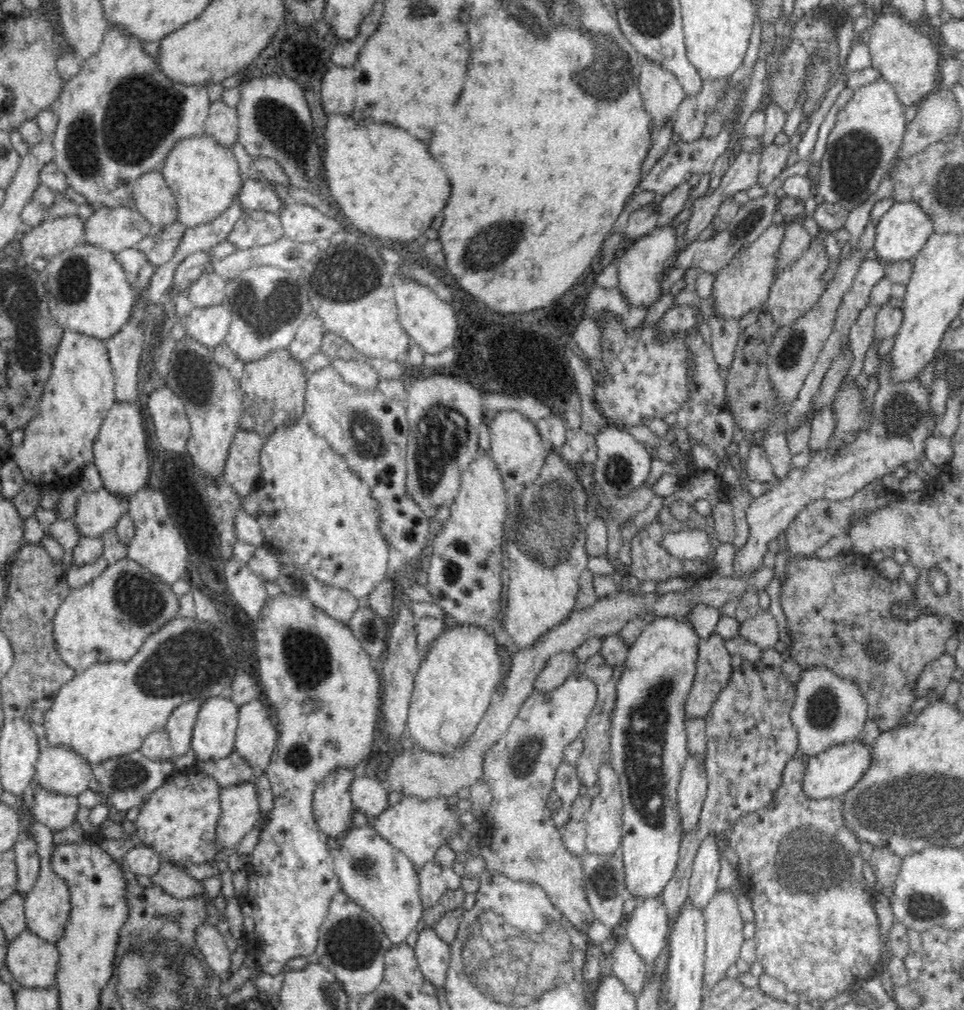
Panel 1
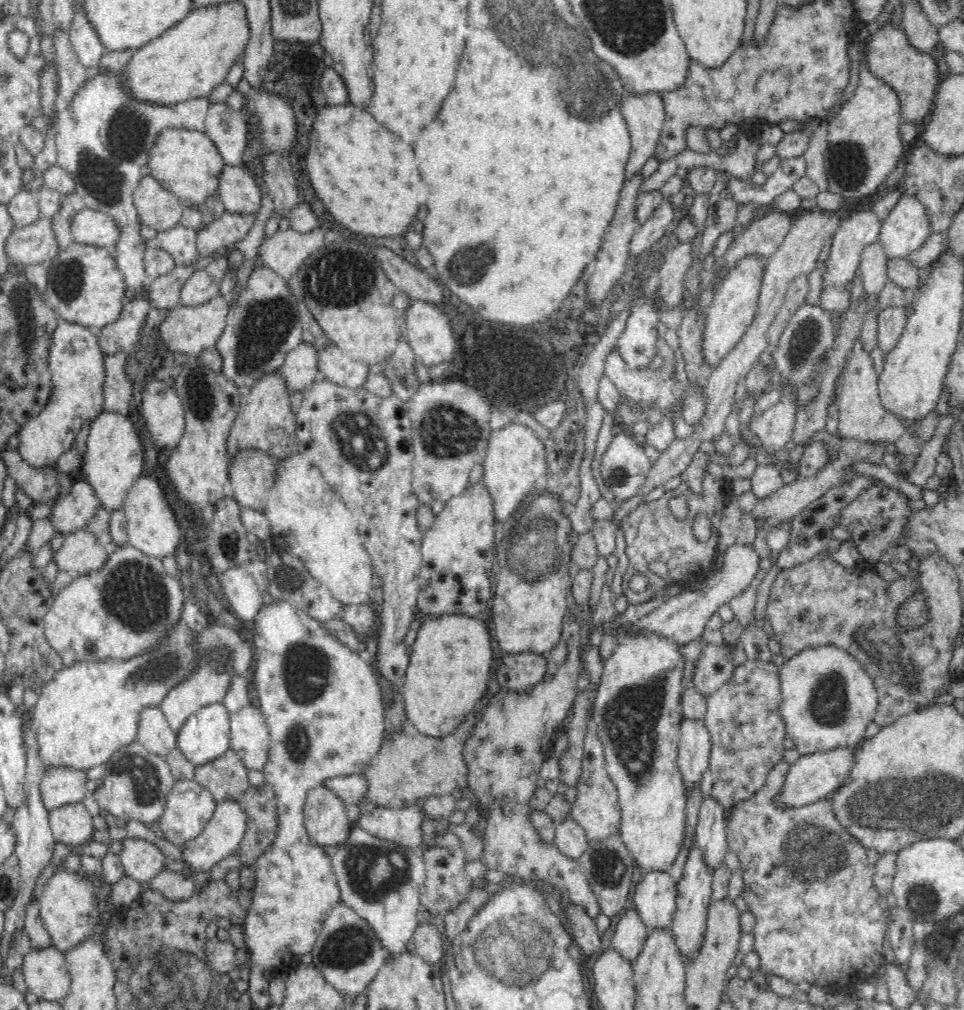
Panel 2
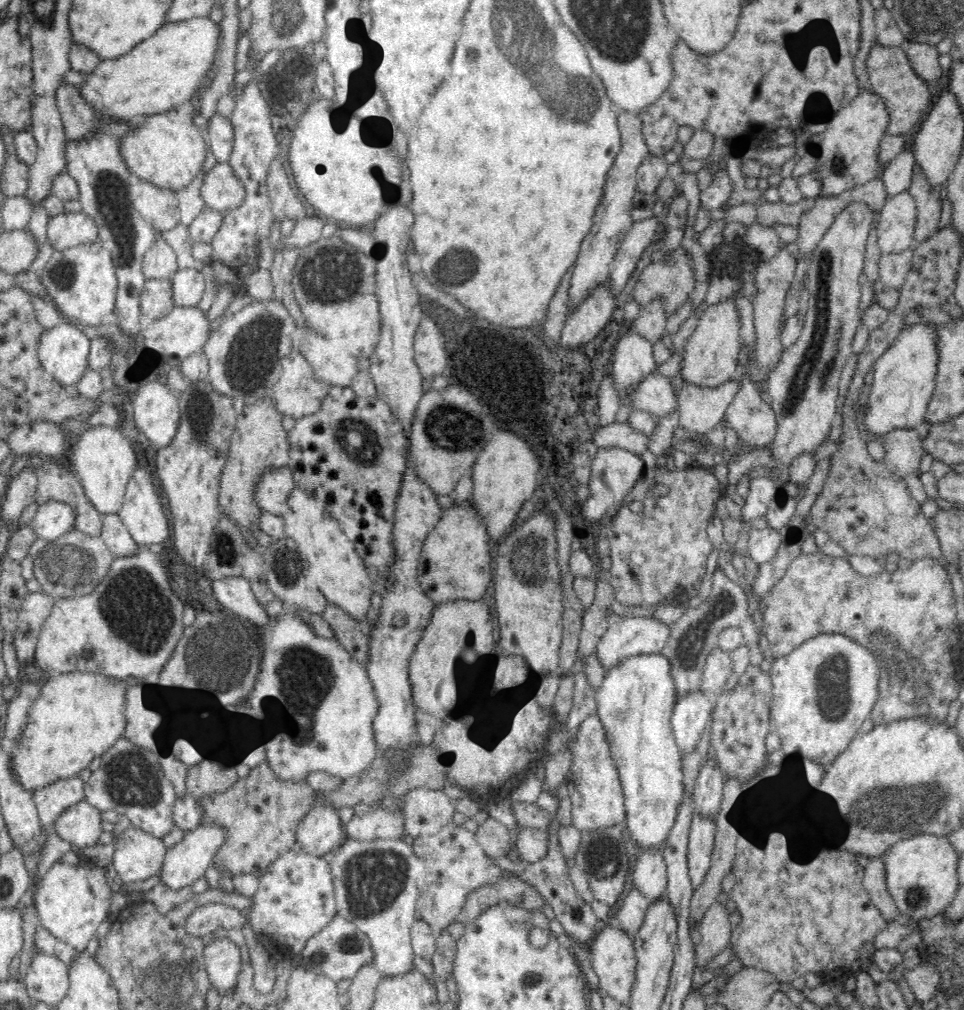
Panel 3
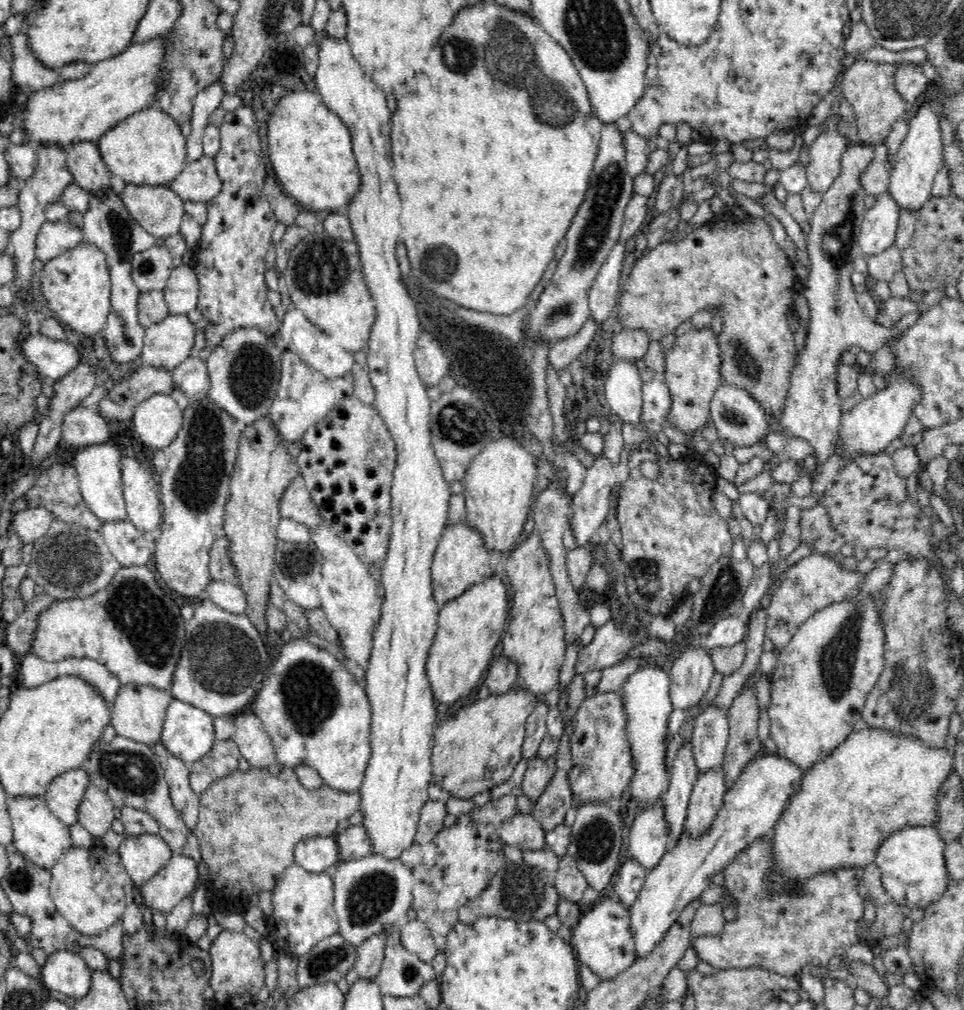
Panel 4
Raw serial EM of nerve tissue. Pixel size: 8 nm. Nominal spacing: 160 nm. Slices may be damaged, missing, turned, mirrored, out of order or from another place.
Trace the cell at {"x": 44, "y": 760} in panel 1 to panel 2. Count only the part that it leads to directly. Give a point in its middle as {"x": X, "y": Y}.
{"x": 61, "y": 786}

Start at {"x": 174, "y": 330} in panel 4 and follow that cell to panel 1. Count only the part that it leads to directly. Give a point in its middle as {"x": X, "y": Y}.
{"x": 209, "y": 326}

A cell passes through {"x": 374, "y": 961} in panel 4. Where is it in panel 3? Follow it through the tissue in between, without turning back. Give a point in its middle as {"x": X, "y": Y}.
{"x": 361, "y": 992}

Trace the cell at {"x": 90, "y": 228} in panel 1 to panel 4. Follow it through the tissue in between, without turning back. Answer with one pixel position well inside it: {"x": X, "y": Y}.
{"x": 54, "y": 238}

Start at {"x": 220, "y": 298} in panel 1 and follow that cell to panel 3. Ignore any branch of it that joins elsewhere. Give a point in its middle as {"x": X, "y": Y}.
{"x": 188, "y": 287}

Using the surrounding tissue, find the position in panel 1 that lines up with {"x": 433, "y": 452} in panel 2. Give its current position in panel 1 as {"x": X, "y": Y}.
{"x": 431, "y": 447}

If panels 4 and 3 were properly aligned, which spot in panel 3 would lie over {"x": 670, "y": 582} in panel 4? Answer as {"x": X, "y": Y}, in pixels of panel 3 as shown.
{"x": 664, "y": 593}

